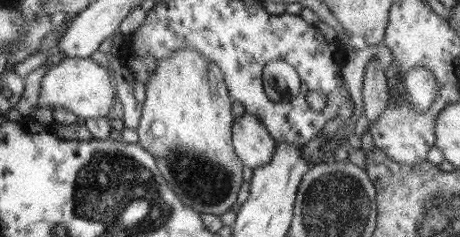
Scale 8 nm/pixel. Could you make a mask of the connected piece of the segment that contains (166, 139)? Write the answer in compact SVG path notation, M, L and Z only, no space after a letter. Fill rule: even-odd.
M180 49L171 57L158 62L157 69L150 74L146 86L146 102L136 131L139 146L149 151L156 159L156 166L185 205L200 213L222 215L230 210L237 200L237 193L243 184L243 164L239 160L231 138L234 117L231 114L232 101L228 96L223 74L213 62L208 62L197 52ZM161 120L165 124L165 136L156 138L151 131L151 124Z

